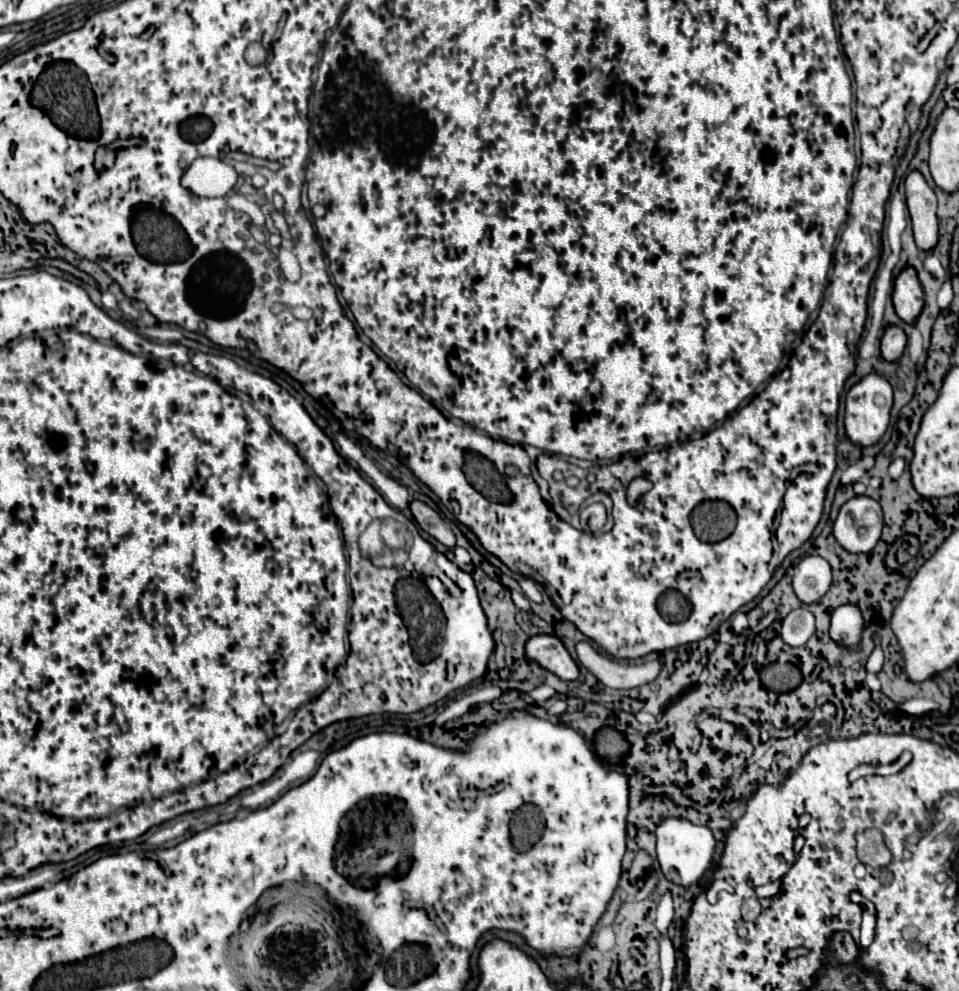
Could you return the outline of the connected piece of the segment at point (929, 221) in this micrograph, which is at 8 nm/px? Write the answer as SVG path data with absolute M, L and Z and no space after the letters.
M910 172L906 178L906 202L912 218L916 246L924 252L932 252L938 244L936 194L920 172Z

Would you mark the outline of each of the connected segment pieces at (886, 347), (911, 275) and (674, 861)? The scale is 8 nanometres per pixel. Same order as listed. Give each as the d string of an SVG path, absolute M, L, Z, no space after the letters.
M888 326L882 336L882 358L886 362L898 362L906 350L906 334L898 326Z
M906 268L900 272L900 276L894 280L894 308L896 314L906 322L914 324L924 308L924 292L916 278L916 272L912 268Z
M662 818L655 835L657 861L670 882L680 886L692 886L710 868L716 840L706 826L696 826L684 818Z

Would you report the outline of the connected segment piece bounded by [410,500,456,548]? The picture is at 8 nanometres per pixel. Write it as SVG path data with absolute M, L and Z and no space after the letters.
M412 500L410 502L410 510L412 510L414 520L420 524L420 528L424 532L428 532L430 536L434 536L438 542L442 542L448 548L454 548L456 546L454 532L444 524L444 520L430 506L426 506L420 500Z

